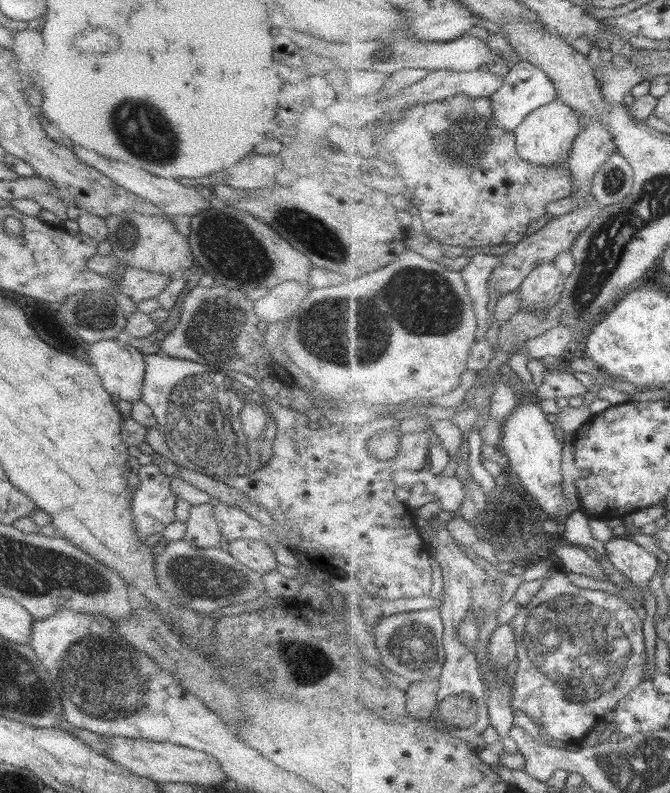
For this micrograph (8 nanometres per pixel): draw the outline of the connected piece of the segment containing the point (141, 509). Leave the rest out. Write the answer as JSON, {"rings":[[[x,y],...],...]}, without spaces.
{"rings":[[[153,461],[137,470],[140,485],[133,489],[131,512],[133,528],[138,537],[162,533],[163,529],[176,520],[173,515],[176,497],[169,489],[169,477],[157,469]]]}

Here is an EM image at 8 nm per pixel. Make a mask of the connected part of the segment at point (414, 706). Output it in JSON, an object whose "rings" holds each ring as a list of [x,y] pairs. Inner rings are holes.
{"rings":[[[432,677],[409,683],[404,693],[407,714],[417,719],[432,719],[438,706],[439,691],[439,679]]]}

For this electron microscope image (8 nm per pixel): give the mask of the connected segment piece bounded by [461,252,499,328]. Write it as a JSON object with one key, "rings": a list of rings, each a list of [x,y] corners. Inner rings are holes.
{"rings":[[[482,252],[474,255],[471,261],[461,270],[470,297],[474,300],[474,309],[481,328],[489,325],[492,316],[491,312],[487,310],[487,304],[489,304],[487,283],[497,264],[499,264],[499,260],[495,258],[495,255]]]}

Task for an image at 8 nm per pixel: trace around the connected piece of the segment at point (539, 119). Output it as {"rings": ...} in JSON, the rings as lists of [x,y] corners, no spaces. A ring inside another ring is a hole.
{"rings":[[[557,100],[545,104],[527,115],[514,133],[520,157],[538,165],[565,165],[574,147],[575,139],[582,133],[581,120],[574,108]]]}

